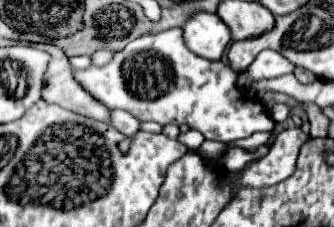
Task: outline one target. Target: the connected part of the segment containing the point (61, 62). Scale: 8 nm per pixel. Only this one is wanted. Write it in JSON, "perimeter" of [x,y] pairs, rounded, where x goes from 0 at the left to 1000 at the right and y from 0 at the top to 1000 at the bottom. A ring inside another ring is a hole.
{"perimeter":[[[138,207],[138,225],[150,233],[156,260],[144,278],[144,313],[132,322],[126,436],[138,454],[168,454],[168,463],[180,463],[216,498],[251,507],[263,524],[287,524],[287,533],[323,524],[329,480],[311,471],[305,454],[293,454],[287,436],[275,436],[222,357],[216,295],[210,295],[192,225],[180,225],[174,207]]]}

